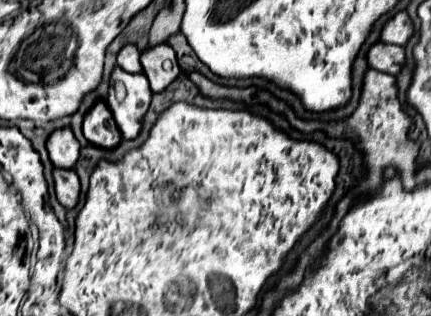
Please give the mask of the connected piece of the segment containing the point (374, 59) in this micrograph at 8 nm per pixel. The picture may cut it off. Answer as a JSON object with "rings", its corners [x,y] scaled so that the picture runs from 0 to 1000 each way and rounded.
{"rings":[[[870,136],[852,168],[852,193],[875,225],[893,225],[903,237],[926,237],[935,218],[935,199],[940,199],[940,161],[935,161],[935,149],[921,149],[921,142]]]}

